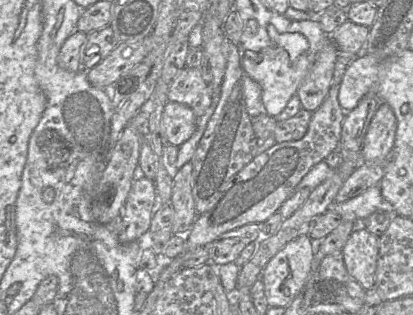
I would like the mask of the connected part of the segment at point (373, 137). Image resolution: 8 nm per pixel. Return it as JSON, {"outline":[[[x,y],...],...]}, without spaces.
{"outline":[[[381,103],[364,138],[361,160],[386,161],[394,147],[397,119],[387,103]]]}

